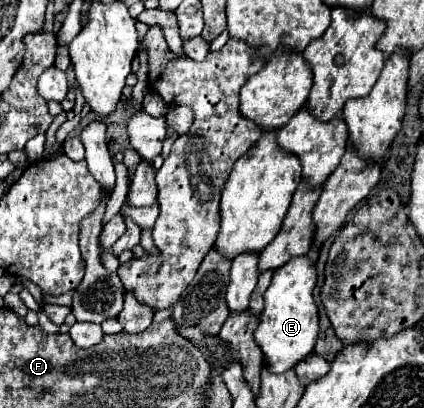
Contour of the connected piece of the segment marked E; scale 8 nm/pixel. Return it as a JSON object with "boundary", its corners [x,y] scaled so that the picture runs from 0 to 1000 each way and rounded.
{"boundary":[[[698,630],[646,664],[642,694],[623,718],[623,762],[599,826],[623,865],[623,890],[642,914],[670,914],[741,860],[750,826],[750,748],[741,738],[745,654],[726,630]]]}

